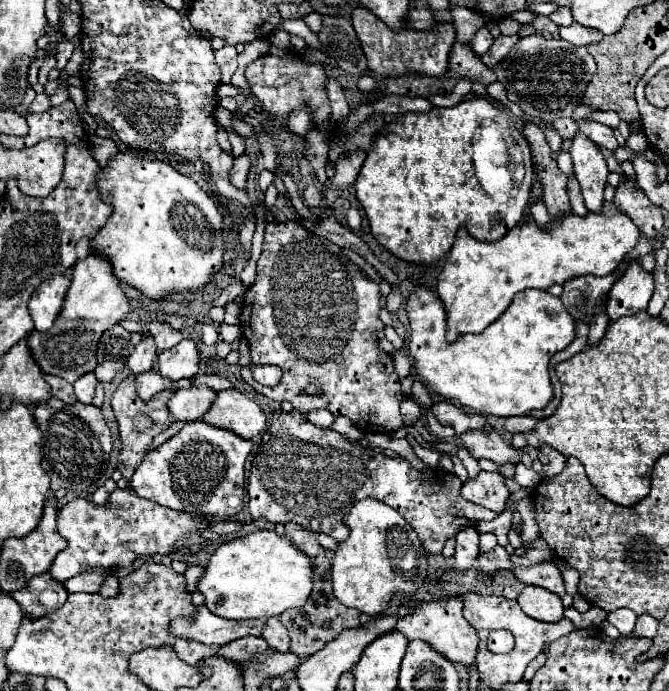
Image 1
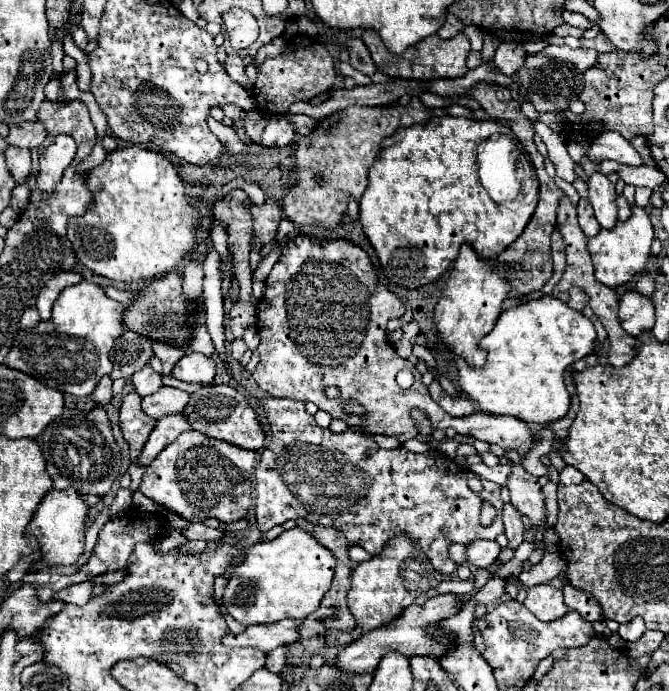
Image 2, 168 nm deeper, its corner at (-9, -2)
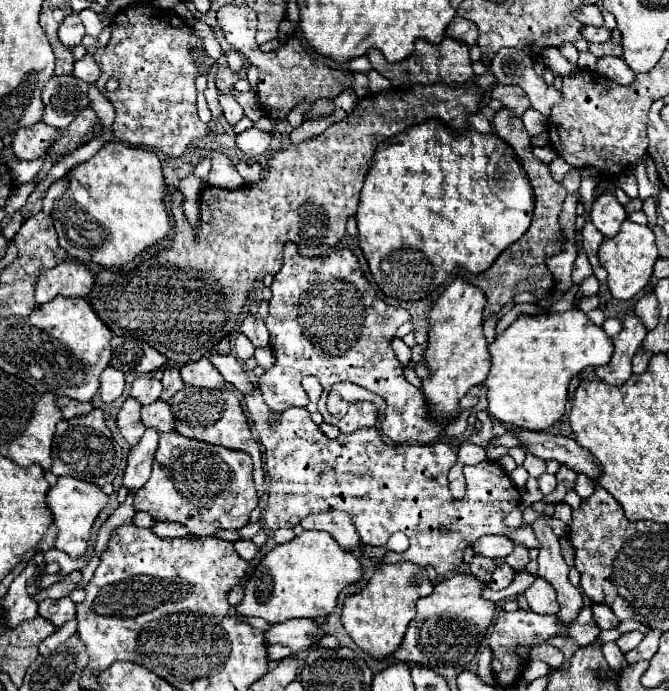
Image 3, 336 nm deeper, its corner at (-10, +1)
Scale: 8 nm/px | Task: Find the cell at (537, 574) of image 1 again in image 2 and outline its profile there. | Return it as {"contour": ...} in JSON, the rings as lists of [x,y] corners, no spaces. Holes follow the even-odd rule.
{"contour":[[[563,584],[561,592],[565,596],[565,604],[569,606],[569,610],[579,612],[585,620],[603,620],[601,608],[593,600],[593,596],[589,596],[589,592],[581,592],[581,588],[573,588],[571,584]]]}

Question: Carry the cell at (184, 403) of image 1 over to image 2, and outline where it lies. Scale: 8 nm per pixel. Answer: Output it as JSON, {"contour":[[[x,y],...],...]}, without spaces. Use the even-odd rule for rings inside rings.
{"contour":[[[177,412],[175,416],[163,416],[157,422],[157,426],[153,428],[153,432],[151,432],[151,436],[149,436],[149,440],[147,440],[137,462],[149,466],[151,460],[185,430],[191,430],[191,424],[189,424],[189,420],[185,420],[183,414]]]}

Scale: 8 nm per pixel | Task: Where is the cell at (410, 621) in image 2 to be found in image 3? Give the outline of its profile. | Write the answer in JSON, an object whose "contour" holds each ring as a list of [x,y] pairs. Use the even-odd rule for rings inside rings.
{"contour":[[[454,575],[436,585],[436,591],[418,601],[418,615],[410,621],[396,659],[412,665],[468,667],[478,653],[494,617],[496,603],[482,597],[486,583],[472,575]]]}

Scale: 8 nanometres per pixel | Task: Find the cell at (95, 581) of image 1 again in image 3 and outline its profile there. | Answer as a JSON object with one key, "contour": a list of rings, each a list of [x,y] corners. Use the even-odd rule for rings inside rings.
{"contour":[[[70,597],[64,599],[46,599],[38,605],[38,615],[46,617],[54,627],[62,627],[66,621],[70,621],[76,613],[76,605],[72,603]]]}

